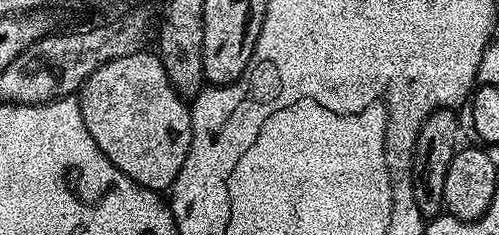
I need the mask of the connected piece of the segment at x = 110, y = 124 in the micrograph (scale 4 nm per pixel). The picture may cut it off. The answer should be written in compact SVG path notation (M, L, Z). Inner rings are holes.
M137 53L112 59L102 64L86 80L78 92L80 111L84 114L88 128L96 144L103 147L121 171L135 179L137 183L153 189L171 188L184 170L184 162L192 149L193 112L171 83L159 58L155 54Z

